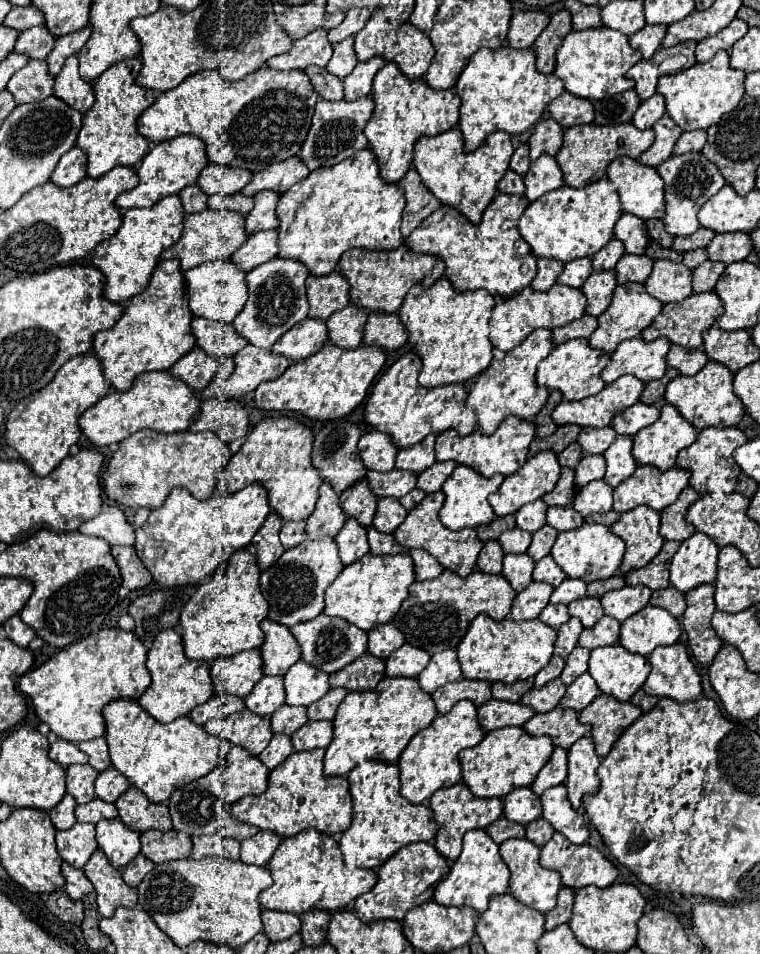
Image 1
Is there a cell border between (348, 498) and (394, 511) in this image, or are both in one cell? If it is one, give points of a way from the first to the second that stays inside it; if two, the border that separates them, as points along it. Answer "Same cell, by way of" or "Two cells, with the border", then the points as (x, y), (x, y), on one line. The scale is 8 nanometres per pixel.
Two cells, with the border (372, 526), (372, 522), (377, 510), (378, 498)

